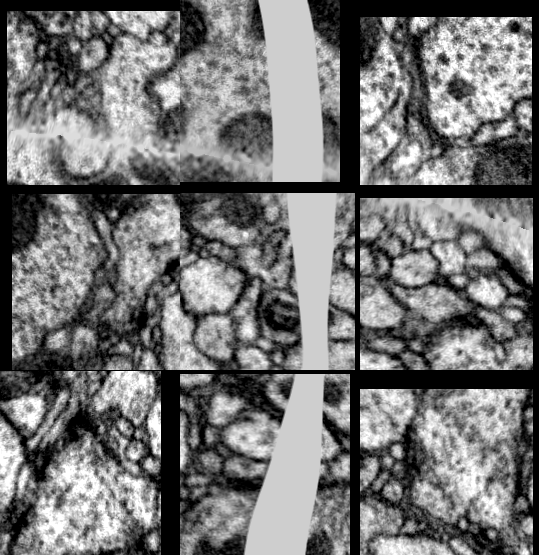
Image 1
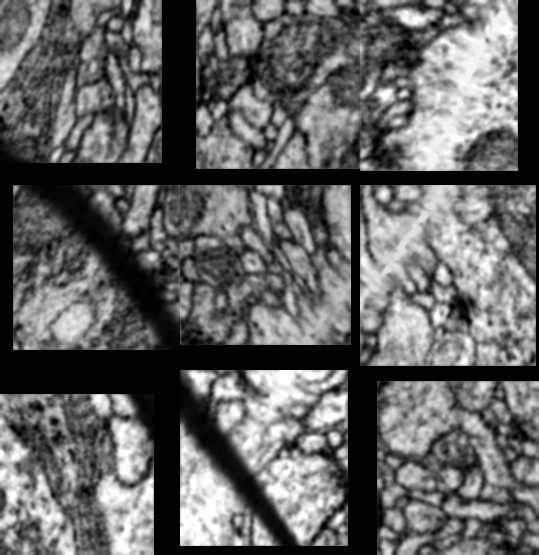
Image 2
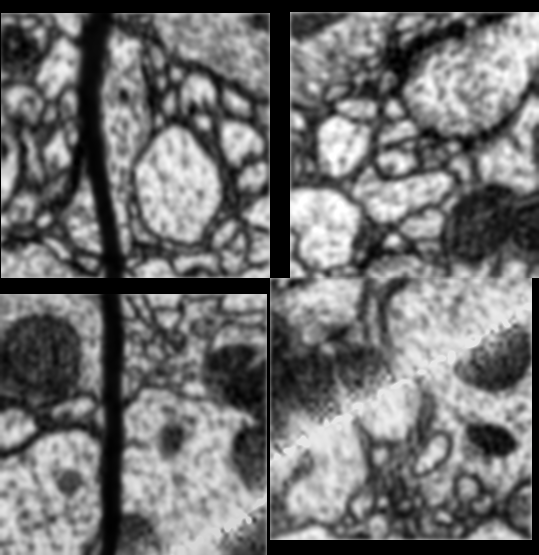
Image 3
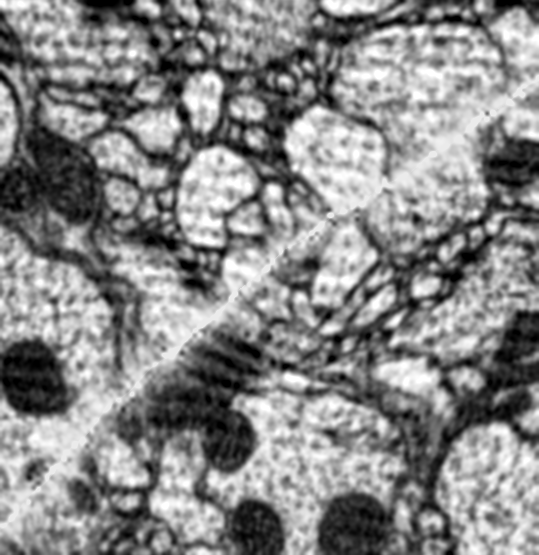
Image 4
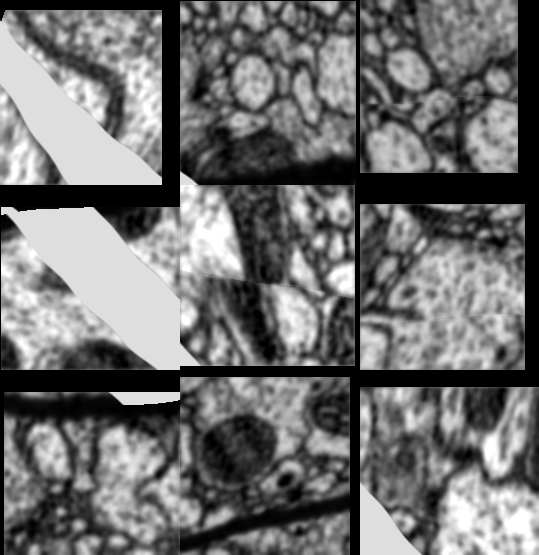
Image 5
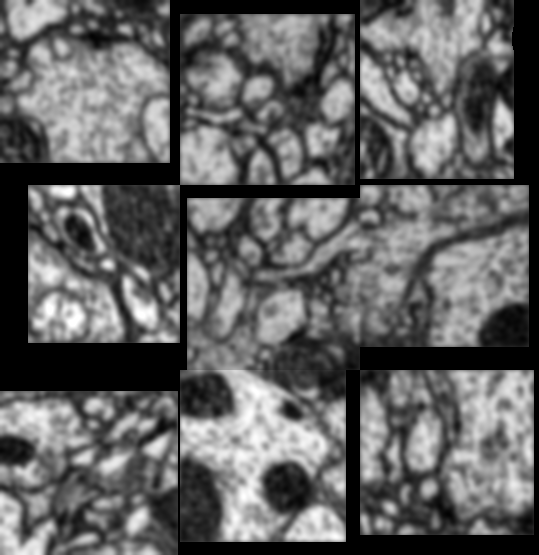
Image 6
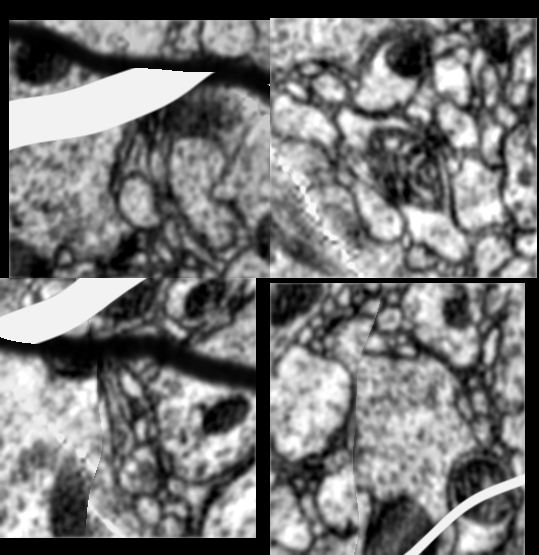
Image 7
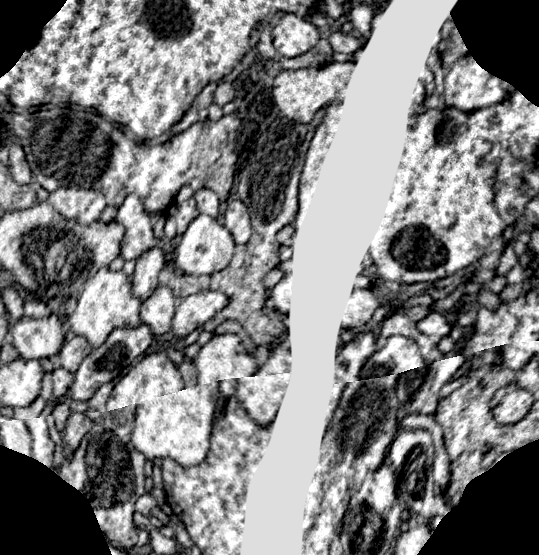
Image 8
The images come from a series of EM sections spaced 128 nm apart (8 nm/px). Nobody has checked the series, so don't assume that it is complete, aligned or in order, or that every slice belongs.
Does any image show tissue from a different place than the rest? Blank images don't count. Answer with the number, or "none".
2

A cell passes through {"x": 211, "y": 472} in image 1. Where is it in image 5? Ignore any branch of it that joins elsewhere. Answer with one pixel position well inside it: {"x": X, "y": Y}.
{"x": 474, "y": 89}

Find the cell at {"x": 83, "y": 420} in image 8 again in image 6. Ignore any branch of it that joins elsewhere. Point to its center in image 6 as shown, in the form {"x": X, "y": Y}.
{"x": 260, "y": 88}

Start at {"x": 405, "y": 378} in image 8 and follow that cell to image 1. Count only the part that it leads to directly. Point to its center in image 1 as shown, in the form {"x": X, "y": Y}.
{"x": 484, "y": 259}

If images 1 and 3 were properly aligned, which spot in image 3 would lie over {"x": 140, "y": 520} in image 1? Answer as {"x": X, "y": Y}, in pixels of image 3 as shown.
{"x": 394, "y": 66}

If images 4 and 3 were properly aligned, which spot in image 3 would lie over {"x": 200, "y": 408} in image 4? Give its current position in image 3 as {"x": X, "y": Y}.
{"x": 280, "y": 385}

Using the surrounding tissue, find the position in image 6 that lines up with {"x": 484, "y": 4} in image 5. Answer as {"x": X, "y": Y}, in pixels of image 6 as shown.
{"x": 283, "y": 28}

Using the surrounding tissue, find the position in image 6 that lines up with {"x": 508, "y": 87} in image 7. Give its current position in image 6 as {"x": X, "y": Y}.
{"x": 283, "y": 96}

